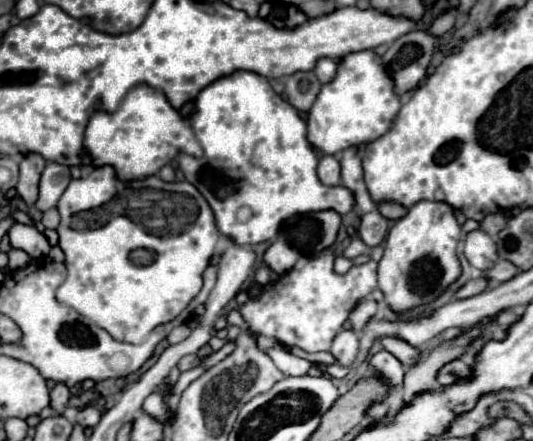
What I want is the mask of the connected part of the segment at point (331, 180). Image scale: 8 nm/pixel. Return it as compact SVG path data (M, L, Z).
M324 155L318 163L318 179L324 185L340 185L340 163L334 155Z

